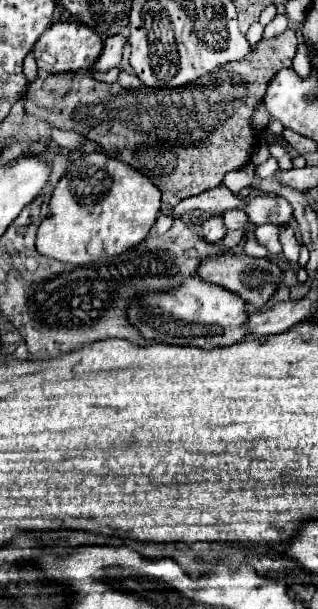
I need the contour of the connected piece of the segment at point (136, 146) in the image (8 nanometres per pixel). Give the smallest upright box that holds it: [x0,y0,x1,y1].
[22,28,298,206]

